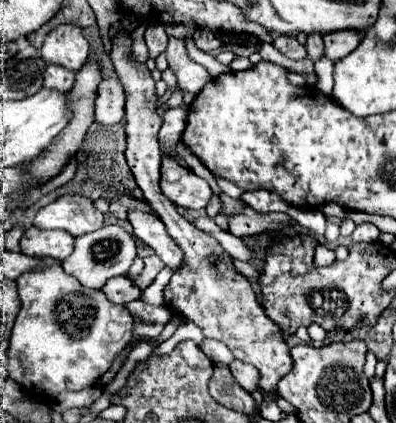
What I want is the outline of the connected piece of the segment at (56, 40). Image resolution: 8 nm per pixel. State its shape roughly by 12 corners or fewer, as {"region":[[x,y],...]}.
{"region":[[57,26],[43,42],[49,64],[79,70],[89,42],[79,26]]}

